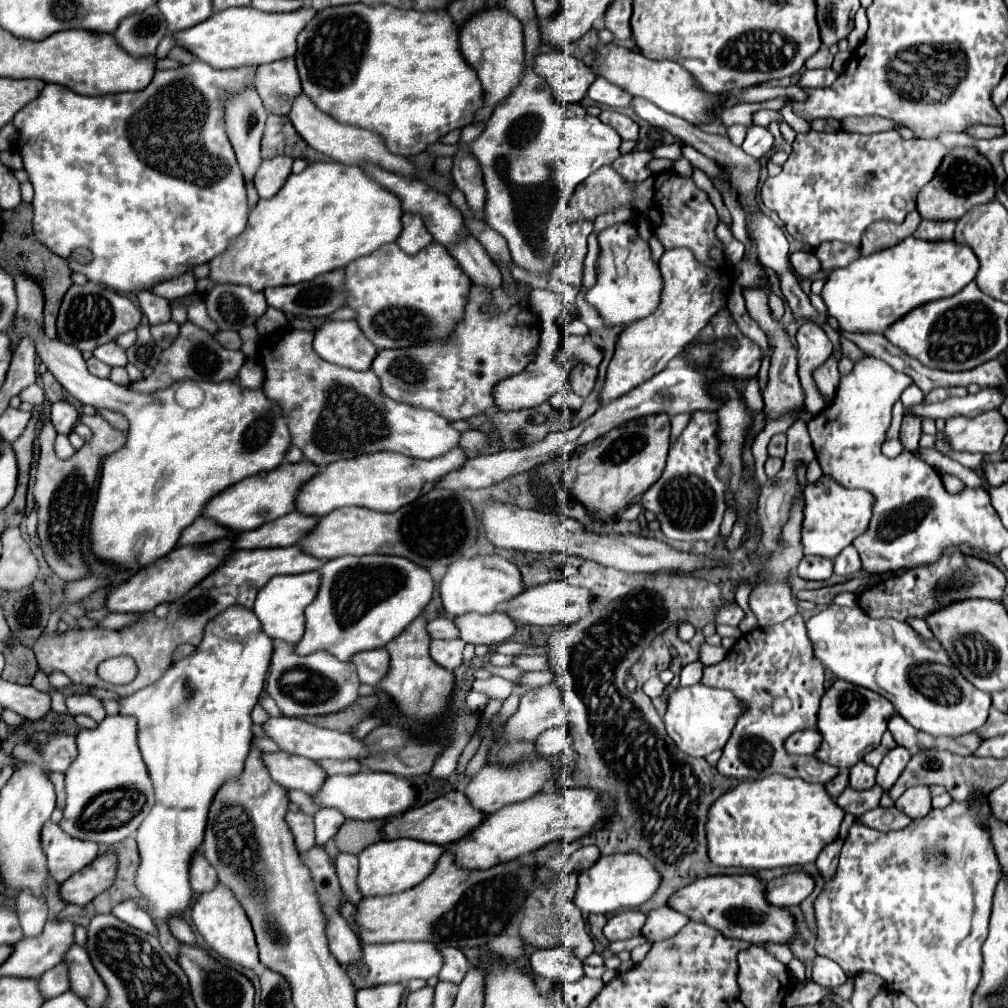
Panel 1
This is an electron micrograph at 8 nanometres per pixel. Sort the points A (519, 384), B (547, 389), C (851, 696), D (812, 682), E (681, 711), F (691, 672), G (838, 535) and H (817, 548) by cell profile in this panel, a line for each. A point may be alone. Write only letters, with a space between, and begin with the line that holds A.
A B
C
D
E
F
G H

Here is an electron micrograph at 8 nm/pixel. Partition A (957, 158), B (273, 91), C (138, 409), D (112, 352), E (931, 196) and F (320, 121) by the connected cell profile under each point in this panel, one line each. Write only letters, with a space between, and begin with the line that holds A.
A E
B
C
D
F

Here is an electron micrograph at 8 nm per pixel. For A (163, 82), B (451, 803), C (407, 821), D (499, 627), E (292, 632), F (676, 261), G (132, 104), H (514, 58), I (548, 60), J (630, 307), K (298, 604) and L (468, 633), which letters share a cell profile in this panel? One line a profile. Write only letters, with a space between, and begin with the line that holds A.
A G
B C
D L
E K
F
H
I
J

